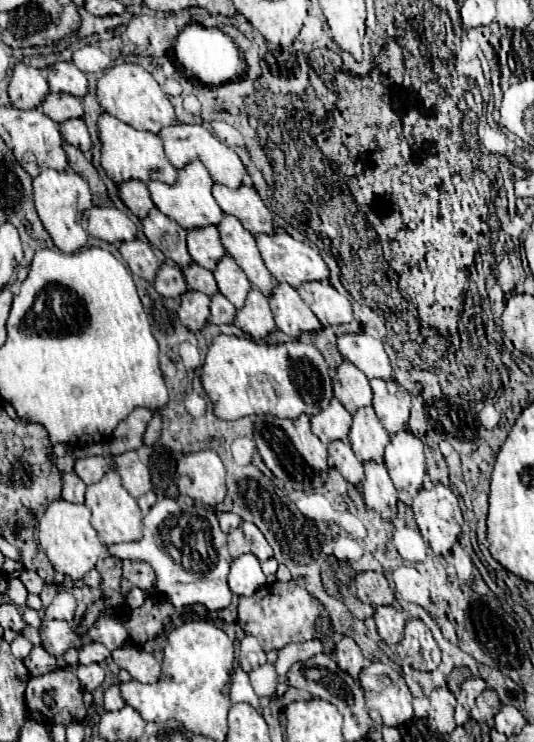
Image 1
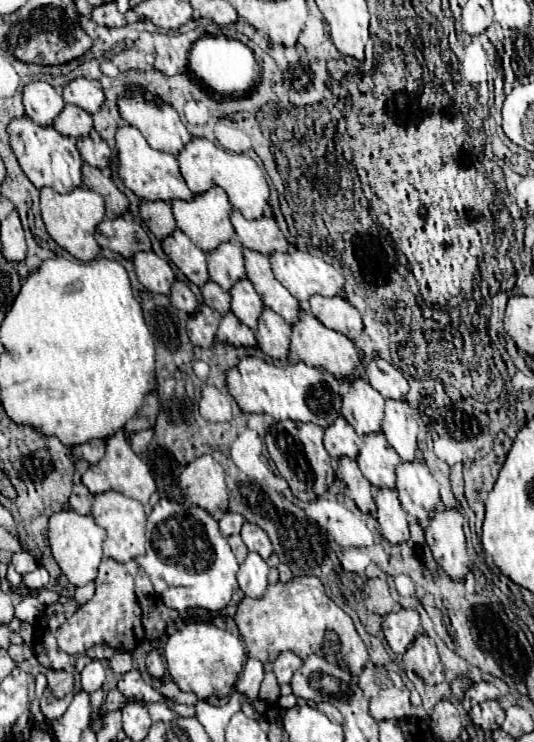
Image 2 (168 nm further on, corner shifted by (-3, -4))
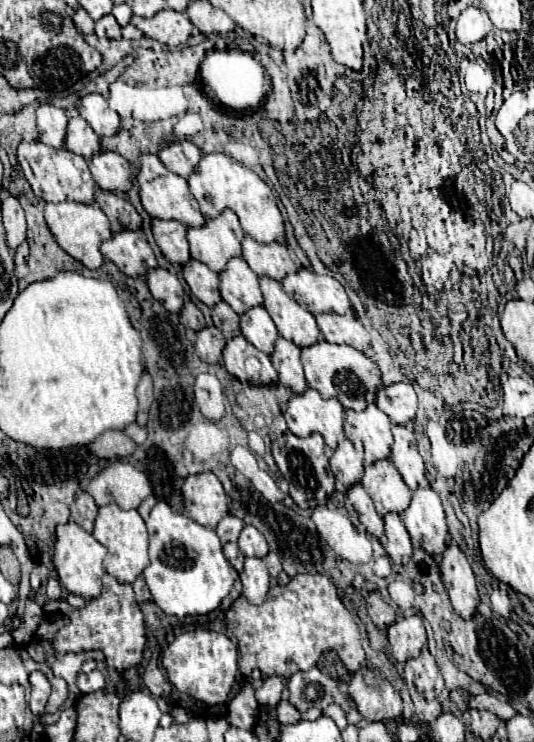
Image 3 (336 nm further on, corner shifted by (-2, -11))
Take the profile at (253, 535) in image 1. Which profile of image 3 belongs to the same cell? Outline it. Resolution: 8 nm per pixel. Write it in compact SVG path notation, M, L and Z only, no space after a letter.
M244 525L238 545L246 557L260 557L262 559L268 555L268 543L266 543L264 535L252 525Z

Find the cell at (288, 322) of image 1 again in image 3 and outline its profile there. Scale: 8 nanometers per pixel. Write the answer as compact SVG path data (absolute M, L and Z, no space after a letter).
M316 341L310 347L302 349L302 367L310 387L314 387L324 399L336 397L344 409L362 411L366 407L366 393L370 391L370 401L376 399L376 389L382 385L378 365L348 345L332 345L328 341Z

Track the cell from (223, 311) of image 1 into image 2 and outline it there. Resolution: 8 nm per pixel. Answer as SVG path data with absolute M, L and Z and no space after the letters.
M233 312L223 316L219 330L217 330L217 340L229 346L235 346L235 348L255 348L257 346L257 338L251 332L251 328L247 328L245 324L239 324Z

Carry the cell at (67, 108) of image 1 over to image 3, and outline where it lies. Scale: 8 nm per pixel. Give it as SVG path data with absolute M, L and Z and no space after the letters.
M76 115L76 117L68 119L64 147L68 151L74 151L76 155L90 159L94 153L100 151L100 137L80 115Z

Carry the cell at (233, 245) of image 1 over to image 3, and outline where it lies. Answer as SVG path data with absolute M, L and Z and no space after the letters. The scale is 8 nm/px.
M260 275L260 289L264 297L264 307L268 315L274 319L278 333L294 341L298 347L308 347L322 339L322 333L316 327L314 315L306 309L302 309L290 295L284 293L280 281L270 279L266 275Z

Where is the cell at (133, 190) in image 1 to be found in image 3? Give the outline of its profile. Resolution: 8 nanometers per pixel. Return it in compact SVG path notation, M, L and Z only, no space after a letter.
M152 219L152 233L162 255L172 265L182 265L190 259L184 223L178 223L174 219Z

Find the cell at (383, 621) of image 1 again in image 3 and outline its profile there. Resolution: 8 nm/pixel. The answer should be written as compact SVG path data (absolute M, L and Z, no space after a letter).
M420 615L398 617L388 627L388 641L390 653L396 661L408 661L420 655L420 649L426 645L426 631Z

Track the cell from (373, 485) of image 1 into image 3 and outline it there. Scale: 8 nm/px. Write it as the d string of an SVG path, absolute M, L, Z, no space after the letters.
M386 515L386 553L394 563L408 563L412 557L412 543L410 535L406 535L406 527L402 527L400 515Z

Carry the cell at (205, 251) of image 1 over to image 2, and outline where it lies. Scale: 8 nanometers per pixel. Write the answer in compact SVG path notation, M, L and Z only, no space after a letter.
M223 242L213 252L207 252L209 276L223 290L231 290L235 282L245 278L245 258L239 242Z

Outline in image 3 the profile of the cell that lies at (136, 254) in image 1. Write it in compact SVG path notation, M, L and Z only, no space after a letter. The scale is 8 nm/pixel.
M156 267L146 273L146 283L154 299L158 299L170 313L178 313L182 307L184 289L176 275L172 275L168 269Z

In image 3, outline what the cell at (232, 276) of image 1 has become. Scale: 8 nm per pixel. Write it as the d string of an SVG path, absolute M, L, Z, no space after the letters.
M262 305L252 307L240 315L240 331L256 349L272 353L278 329Z

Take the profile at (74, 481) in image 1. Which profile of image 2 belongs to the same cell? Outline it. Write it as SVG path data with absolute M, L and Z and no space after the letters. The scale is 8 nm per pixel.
M81 482L75 484L73 494L69 498L71 510L75 510L77 514L91 514L91 504L93 504L93 494Z

